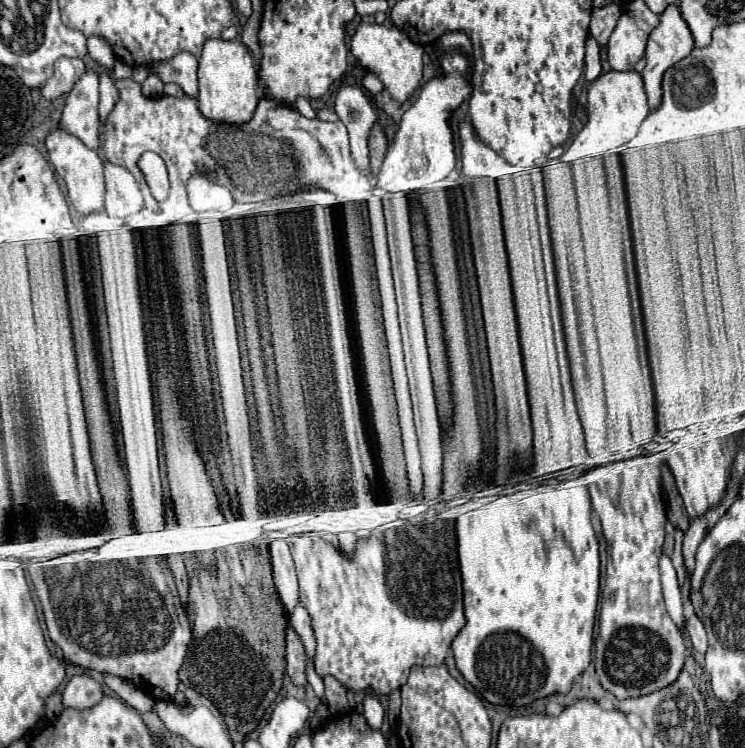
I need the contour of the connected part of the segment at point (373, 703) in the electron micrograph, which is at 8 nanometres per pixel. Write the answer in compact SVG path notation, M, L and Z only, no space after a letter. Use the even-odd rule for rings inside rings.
M366 696L364 698L364 718L368 720L370 728L380 728L382 726L384 708L382 708L382 704L374 696Z

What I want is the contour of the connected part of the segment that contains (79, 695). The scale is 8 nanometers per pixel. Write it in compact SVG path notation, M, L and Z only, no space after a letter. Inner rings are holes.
M86 674L72 676L70 682L66 684L64 692L62 692L64 706L66 708L76 708L76 710L92 708L94 704L98 704L102 700L102 696L104 696L102 686Z

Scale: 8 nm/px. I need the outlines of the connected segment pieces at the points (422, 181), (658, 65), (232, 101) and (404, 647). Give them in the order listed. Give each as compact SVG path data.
M452 50L440 56L440 74L432 78L420 92L418 100L404 112L400 120L400 128L394 134L394 142L390 144L384 164L378 174L376 188L386 192L404 192L412 194L416 190L430 190L434 182L444 180L456 164L452 130L448 126L450 112L456 110L464 98L470 96L472 86L466 80L470 74L468 60L462 52Z
M670 4L660 14L660 24L652 30L652 34L648 38L648 46L646 46L646 68L642 72L642 78L644 78L644 86L646 86L646 94L648 94L648 104L652 110L658 108L660 100L662 100L662 74L676 62L686 58L692 52L692 48L694 48L692 32L688 32L688 24L684 24L678 4Z
M212 38L204 42L204 50L200 56L198 66L198 108L200 112L212 122L230 122L230 124L244 124L252 118L258 104L258 70L254 66L254 58L250 50L240 40L222 40Z
M458 506L458 508L438 512L438 514L424 512L420 516L410 518L410 520L394 520L394 522L390 522L386 526L380 526L380 528L372 530L366 540L358 540L352 554L346 554L346 552L334 548L332 544L328 544L320 536L294 536L294 538L288 538L290 552L292 552L292 558L296 562L296 572L298 572L300 604L308 610L308 614L312 618L312 630L314 630L314 636L316 636L314 670L316 670L316 674L320 678L330 674L346 690L352 690L352 692L372 690L376 696L388 696L392 690L398 690L398 688L402 688L406 684L412 666L416 666L416 664L420 664L420 666L440 666L444 662L454 636L466 624L464 610L462 610L462 578L460 578L458 552L456 552L456 530L454 530L456 518L462 514L462 510L464 510L464 506Z

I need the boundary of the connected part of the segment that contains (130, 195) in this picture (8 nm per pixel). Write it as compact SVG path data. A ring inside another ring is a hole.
M104 164L106 176L106 214L126 218L142 210L142 194L134 176L116 164Z

